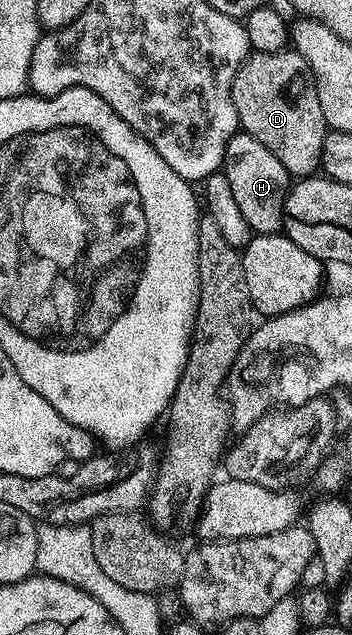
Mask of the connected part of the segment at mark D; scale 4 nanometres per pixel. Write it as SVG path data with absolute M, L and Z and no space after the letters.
M254 52L247 56L238 67L232 82L232 102L236 106L241 131L247 132L256 142L268 146L284 166L284 170L294 178L309 178L319 171L322 162L322 147L328 131L324 110L320 110L320 98L316 82L308 62L299 52Z

